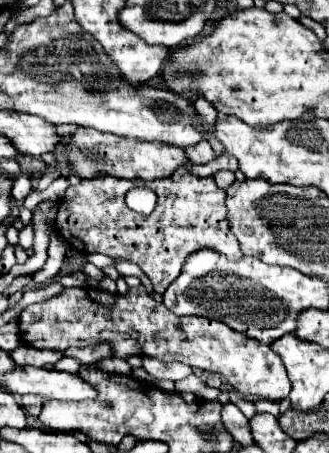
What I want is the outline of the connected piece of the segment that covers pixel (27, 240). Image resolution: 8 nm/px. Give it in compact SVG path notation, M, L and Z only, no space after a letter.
M28 224L20 230L20 246L24 250L28 250L28 248L32 248L32 244L34 244L34 226Z

